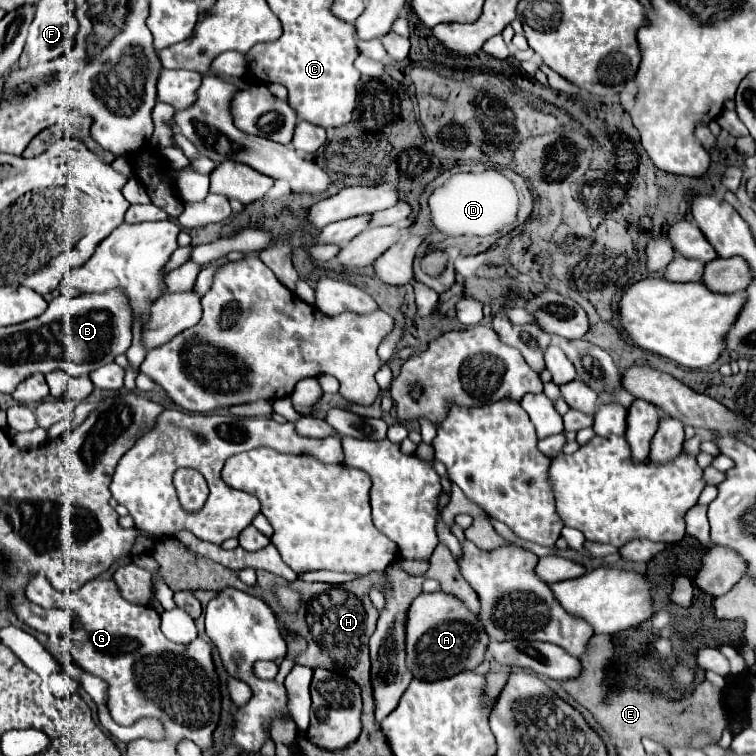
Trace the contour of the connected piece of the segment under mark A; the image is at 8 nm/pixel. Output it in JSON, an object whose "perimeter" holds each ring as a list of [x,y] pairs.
{"perimeter":[[[443,591],[421,593],[409,609],[407,623],[407,663],[417,679],[443,679],[467,669],[475,669],[485,655],[489,635],[479,619],[463,601]]]}

